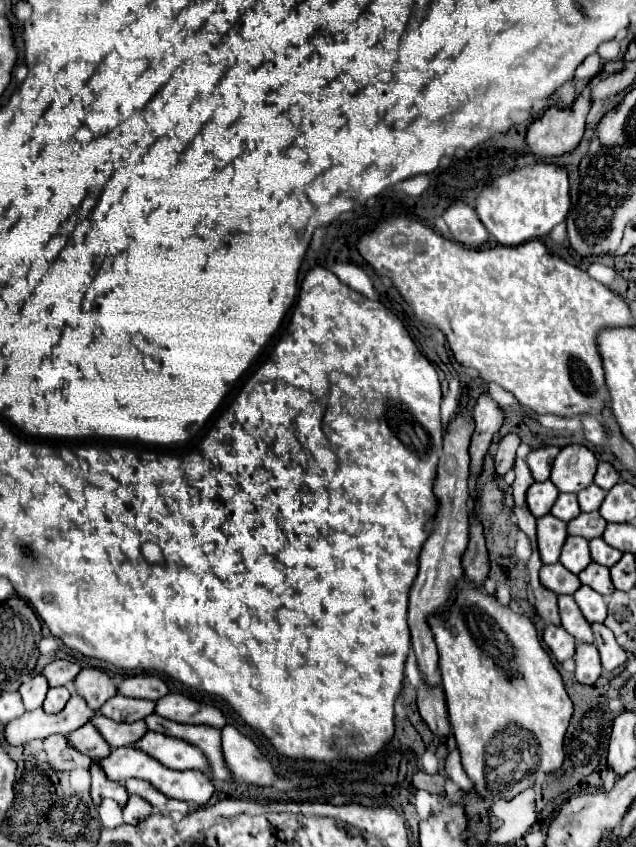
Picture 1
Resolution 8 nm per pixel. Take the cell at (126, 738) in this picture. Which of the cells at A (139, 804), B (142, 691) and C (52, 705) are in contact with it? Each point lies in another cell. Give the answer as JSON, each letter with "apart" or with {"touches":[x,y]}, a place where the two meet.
{"A":"apart","B":"apart","C":"apart"}

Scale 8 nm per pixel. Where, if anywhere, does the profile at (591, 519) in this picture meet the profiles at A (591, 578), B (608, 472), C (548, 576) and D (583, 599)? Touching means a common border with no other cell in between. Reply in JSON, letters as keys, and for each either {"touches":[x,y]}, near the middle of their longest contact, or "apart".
{"A":"apart","B":"apart","C":"apart","D":"apart"}

